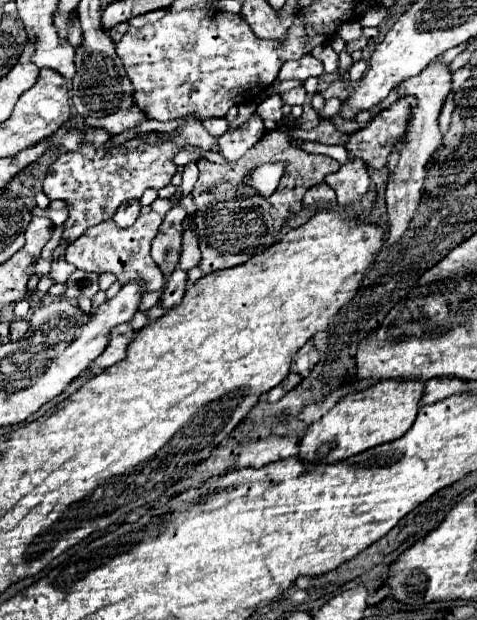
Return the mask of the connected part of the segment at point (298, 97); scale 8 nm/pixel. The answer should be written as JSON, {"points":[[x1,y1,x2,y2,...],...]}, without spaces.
{"points":[[295,87,295,89,287,91,287,93,283,93,281,97,283,97,283,103,289,103,289,105,303,105,303,103,307,103,309,93,307,93,303,87]]}

